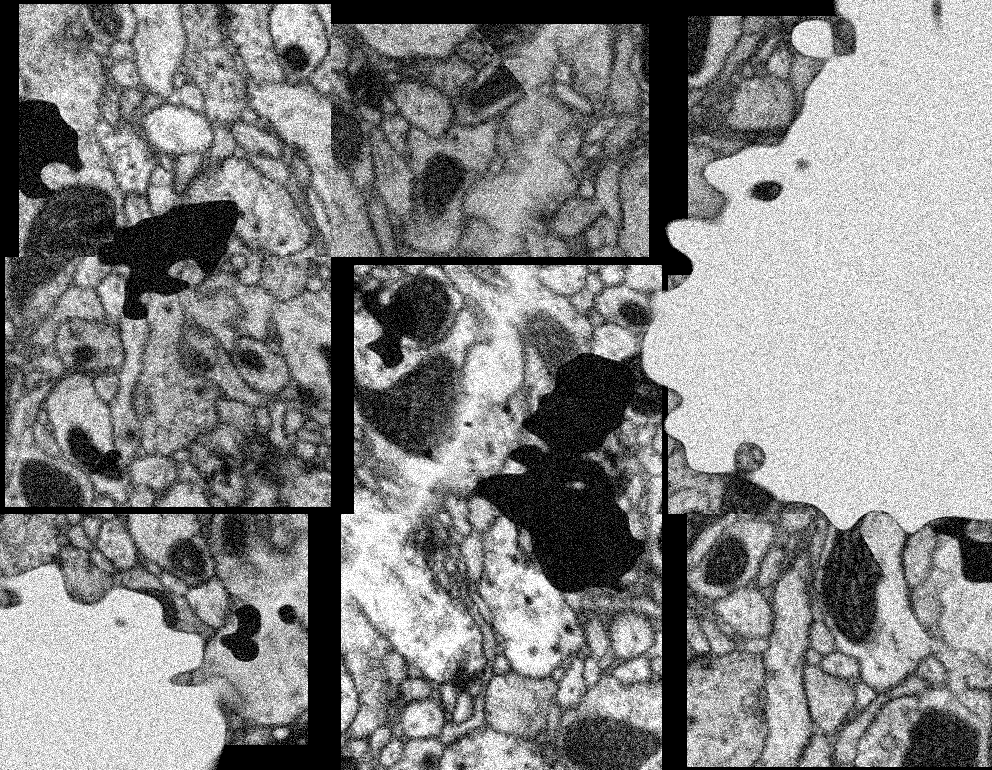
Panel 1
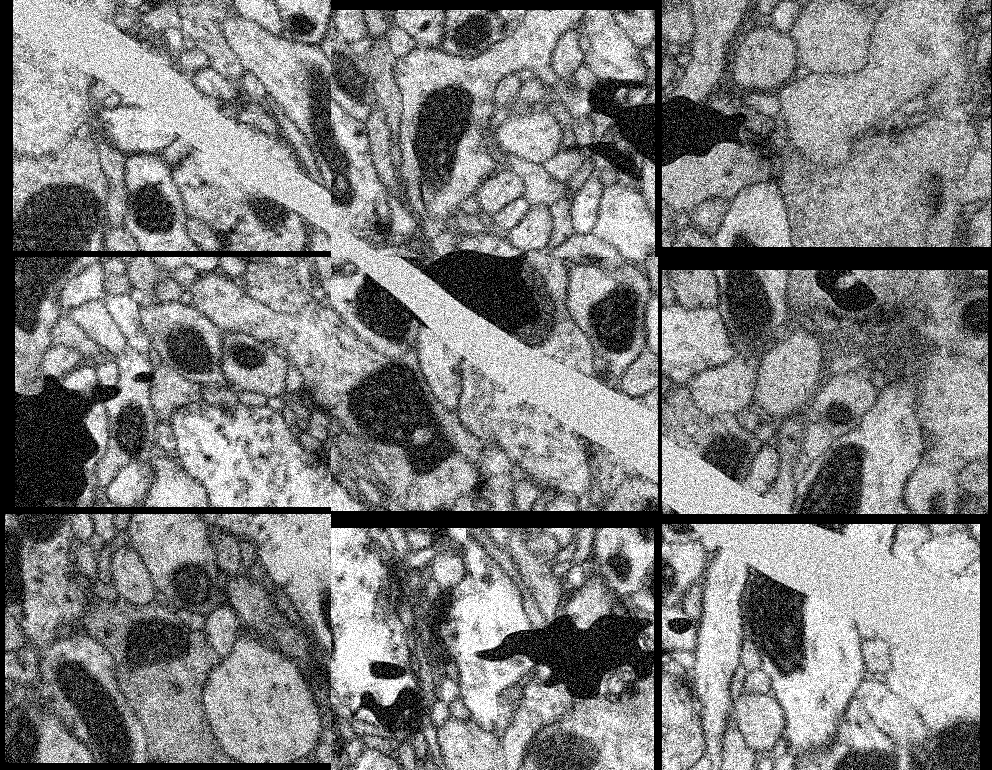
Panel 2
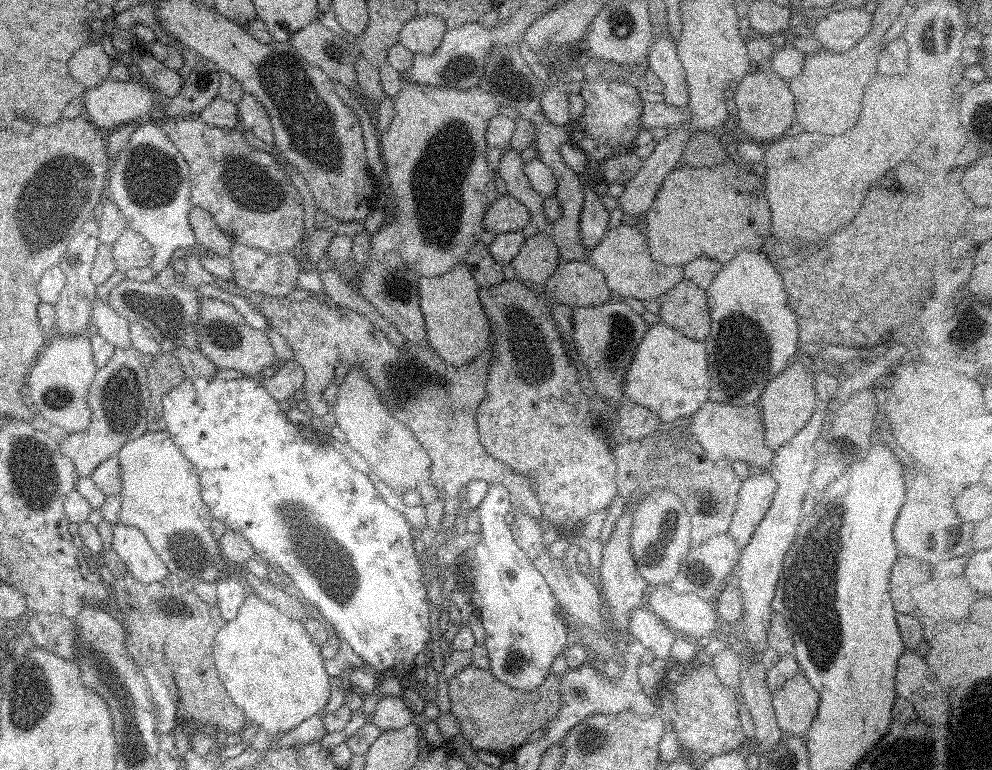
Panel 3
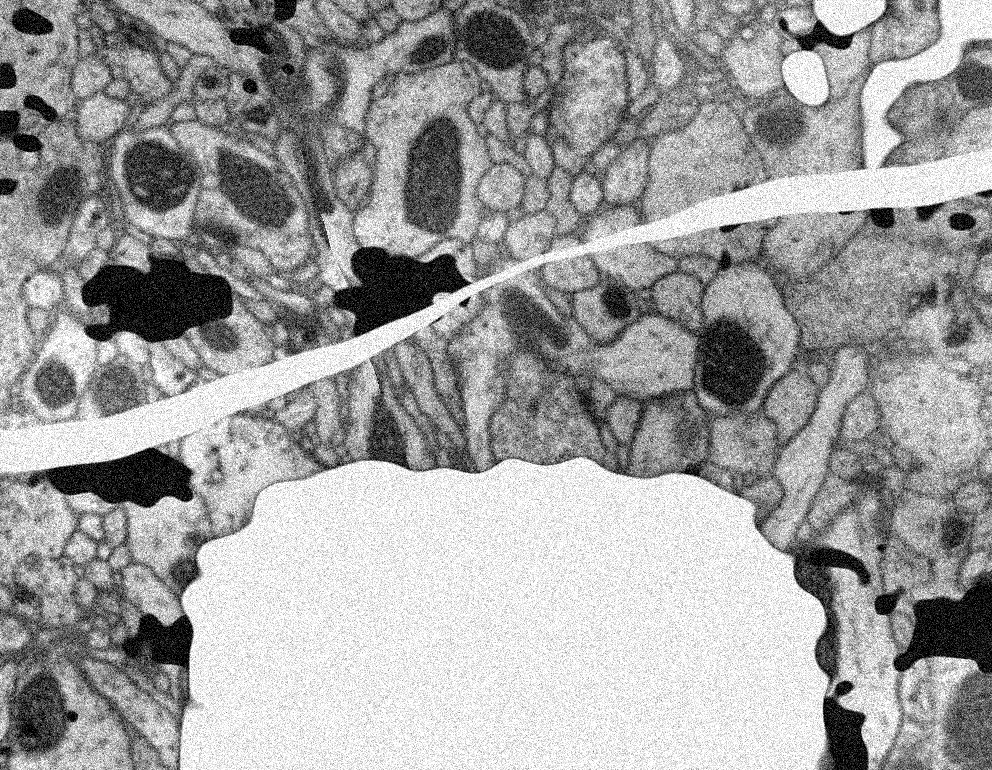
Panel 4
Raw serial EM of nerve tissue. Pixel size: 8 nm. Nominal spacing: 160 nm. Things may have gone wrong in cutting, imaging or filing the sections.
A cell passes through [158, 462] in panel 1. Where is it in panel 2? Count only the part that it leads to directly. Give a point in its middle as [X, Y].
[130, 486]

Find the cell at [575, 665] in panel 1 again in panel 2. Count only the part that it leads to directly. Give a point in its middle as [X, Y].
[542, 704]

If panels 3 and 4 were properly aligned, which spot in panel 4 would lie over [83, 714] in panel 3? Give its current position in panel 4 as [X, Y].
[94, 745]

